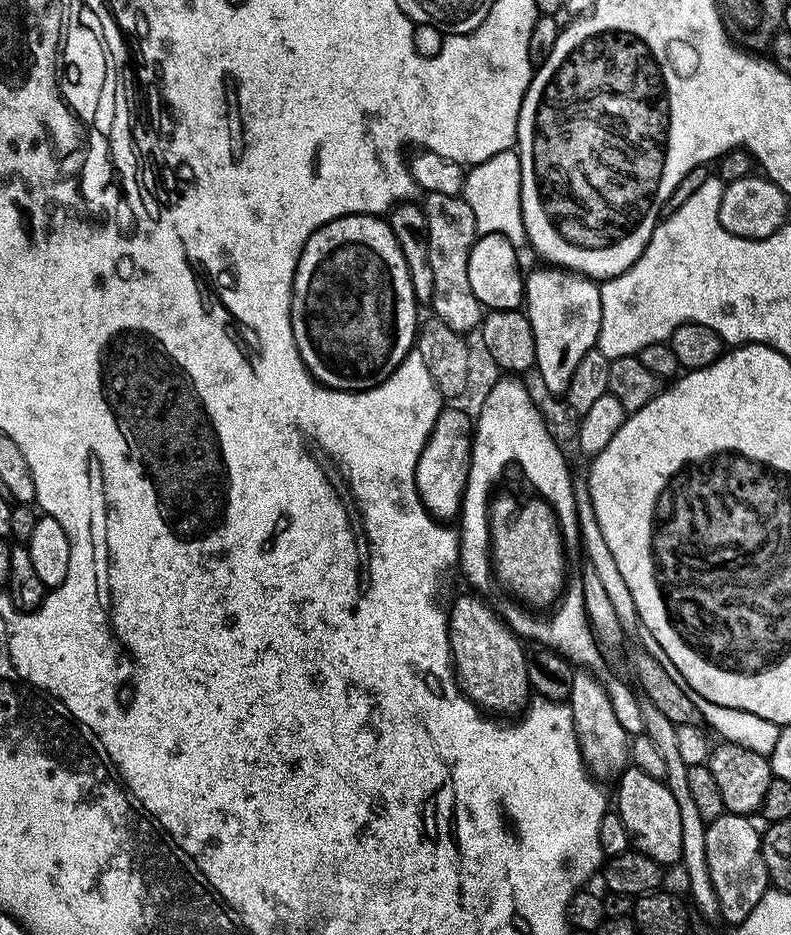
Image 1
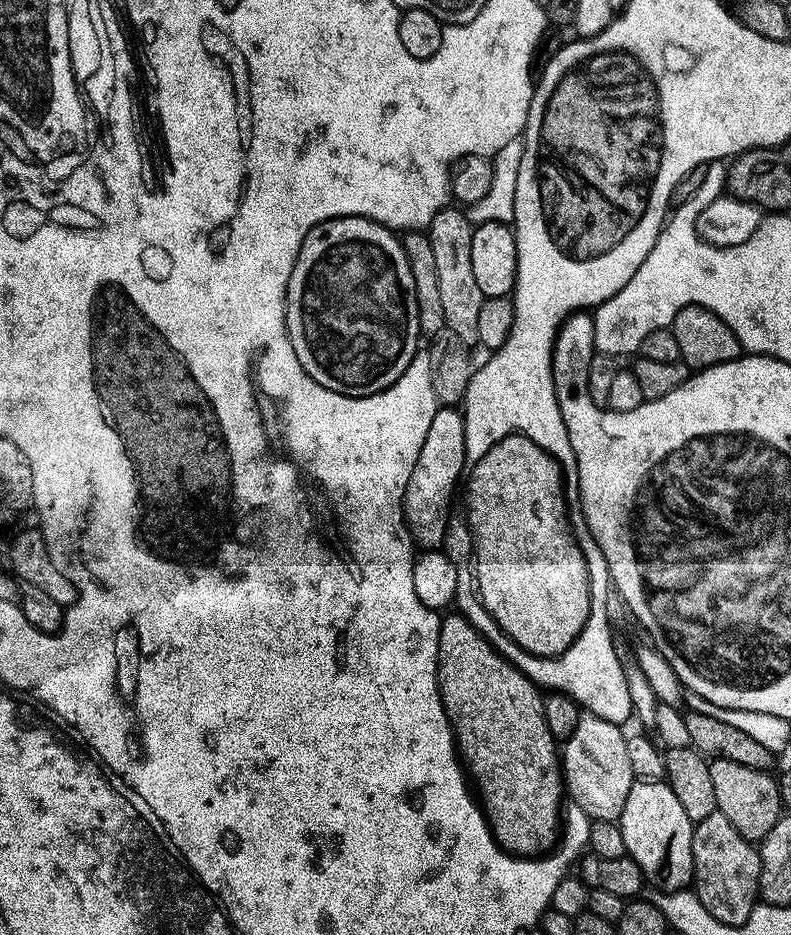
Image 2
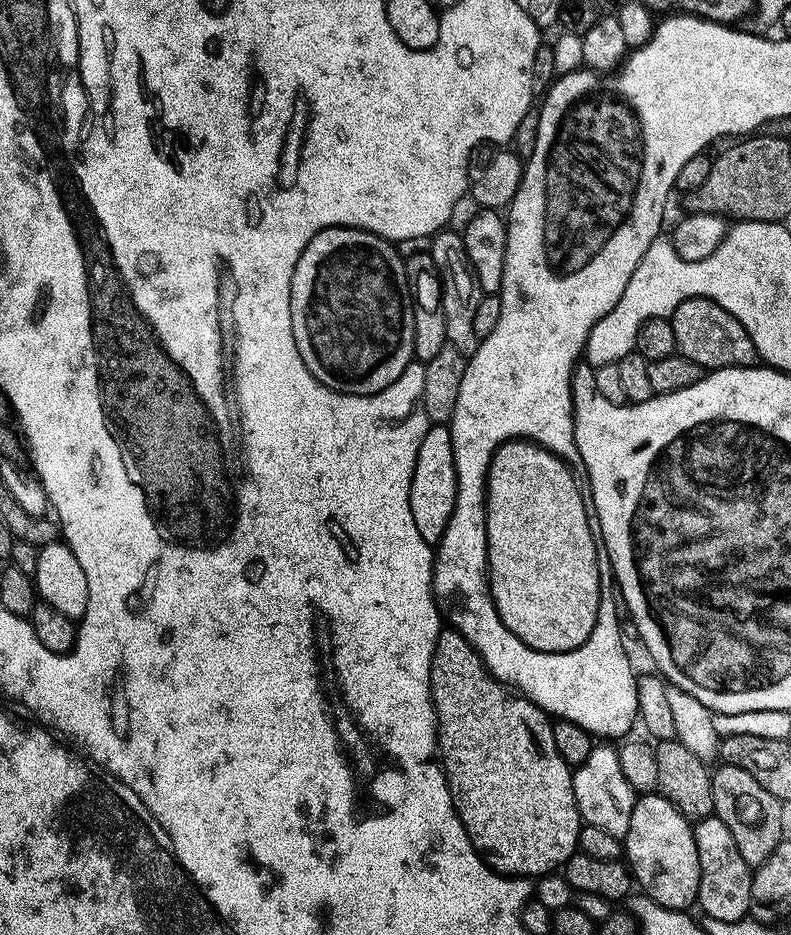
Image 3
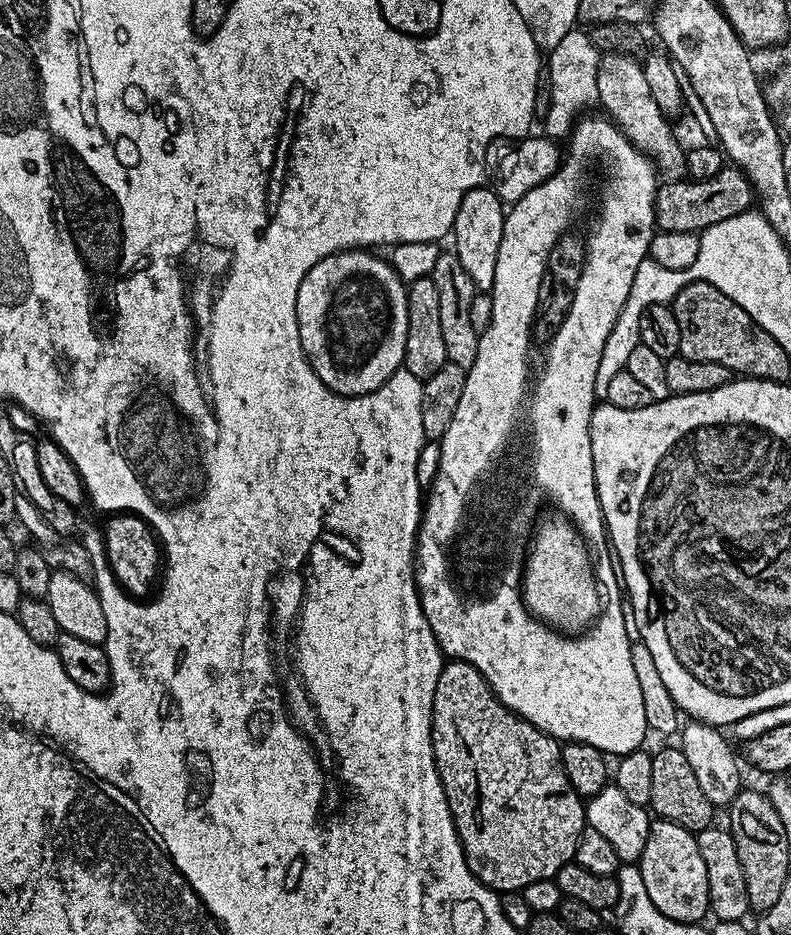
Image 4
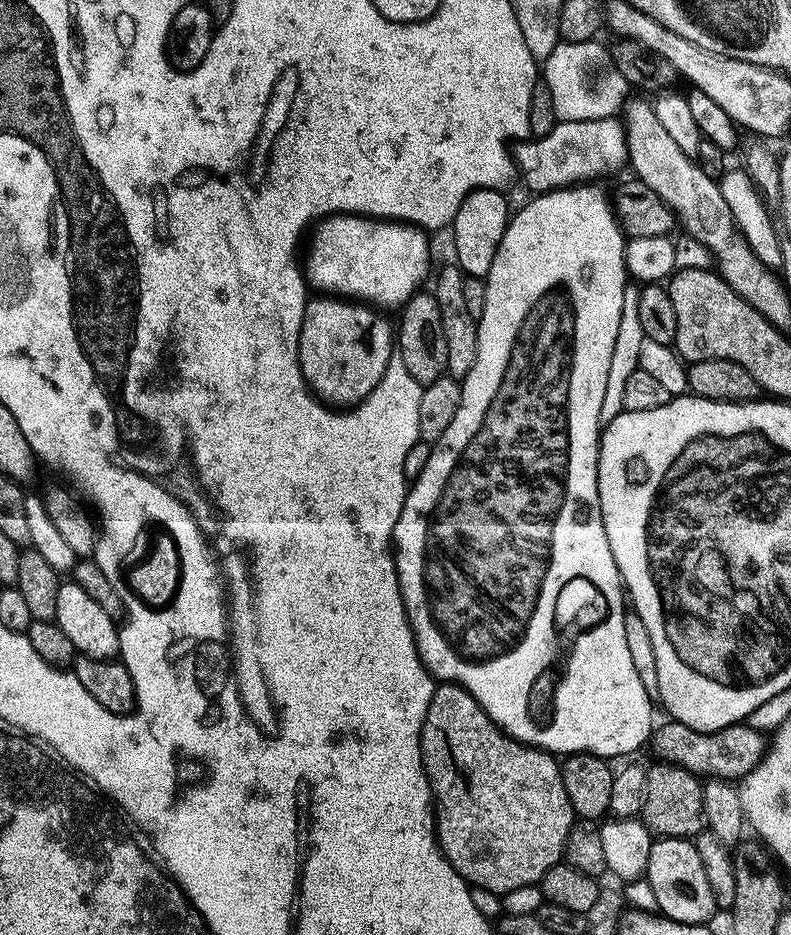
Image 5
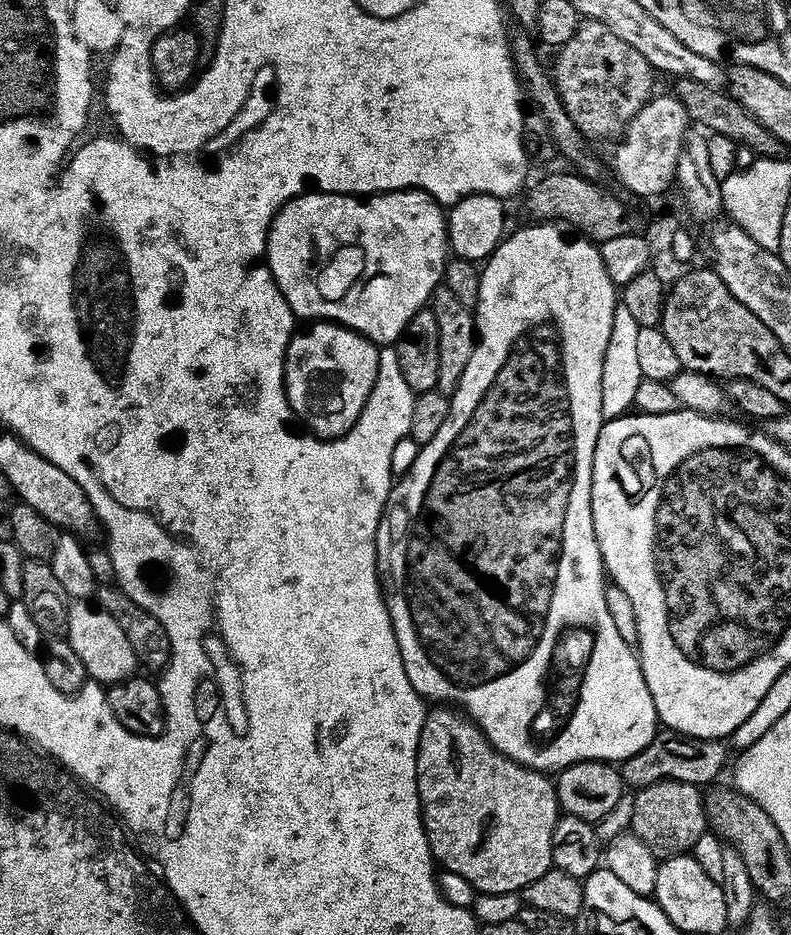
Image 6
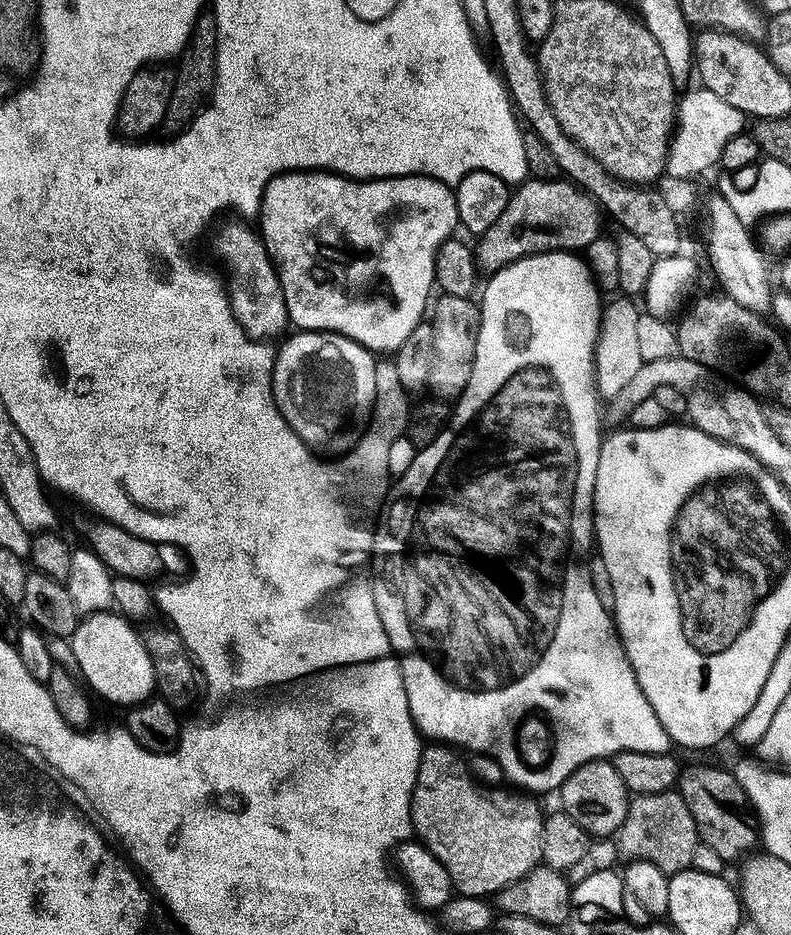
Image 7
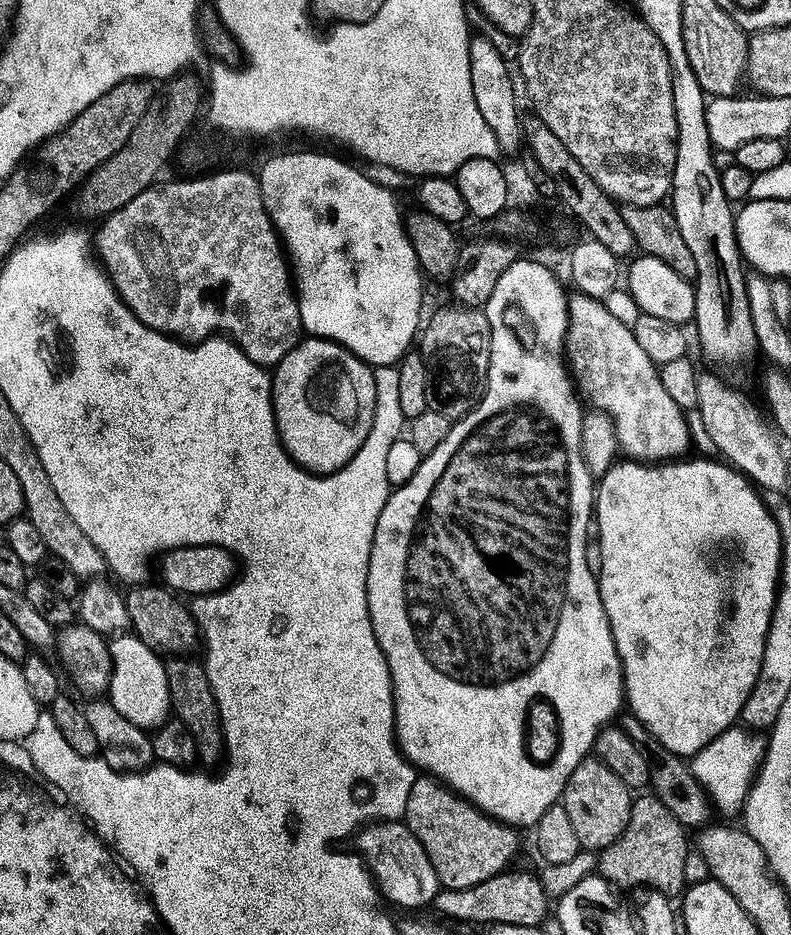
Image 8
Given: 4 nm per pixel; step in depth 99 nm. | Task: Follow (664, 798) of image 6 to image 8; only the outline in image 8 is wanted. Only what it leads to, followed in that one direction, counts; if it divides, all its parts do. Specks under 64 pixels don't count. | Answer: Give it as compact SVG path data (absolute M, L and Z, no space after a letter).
M644 794L641 798L633 799L632 813L630 814L629 826L625 833L608 849L599 853L599 875L608 881L609 885L620 888L640 888L639 890L651 890L661 892L663 896L676 898L685 891L686 885L686 858L690 851L690 836L686 833L686 828L680 823L666 806L662 806L655 794Z

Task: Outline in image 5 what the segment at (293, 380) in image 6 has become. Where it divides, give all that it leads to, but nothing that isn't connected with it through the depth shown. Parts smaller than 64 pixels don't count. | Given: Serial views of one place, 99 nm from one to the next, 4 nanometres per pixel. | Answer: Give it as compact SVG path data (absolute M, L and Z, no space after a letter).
M343 298L309 299L306 318L302 322L300 365L308 387L325 405L335 406L340 410L351 409L374 394L378 382L386 378L386 370L394 354L394 324L384 316L387 315L363 302L355 304Z

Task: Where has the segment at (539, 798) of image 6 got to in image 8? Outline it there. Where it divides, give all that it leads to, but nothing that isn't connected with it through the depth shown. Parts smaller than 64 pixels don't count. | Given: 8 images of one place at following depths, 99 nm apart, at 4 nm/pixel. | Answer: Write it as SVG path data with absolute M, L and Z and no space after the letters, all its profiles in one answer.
M431 774L421 775L414 782L403 822L429 855L441 889L470 890L470 886L490 882L490 878L509 871L512 859L520 852L521 833L517 829L487 816Z

